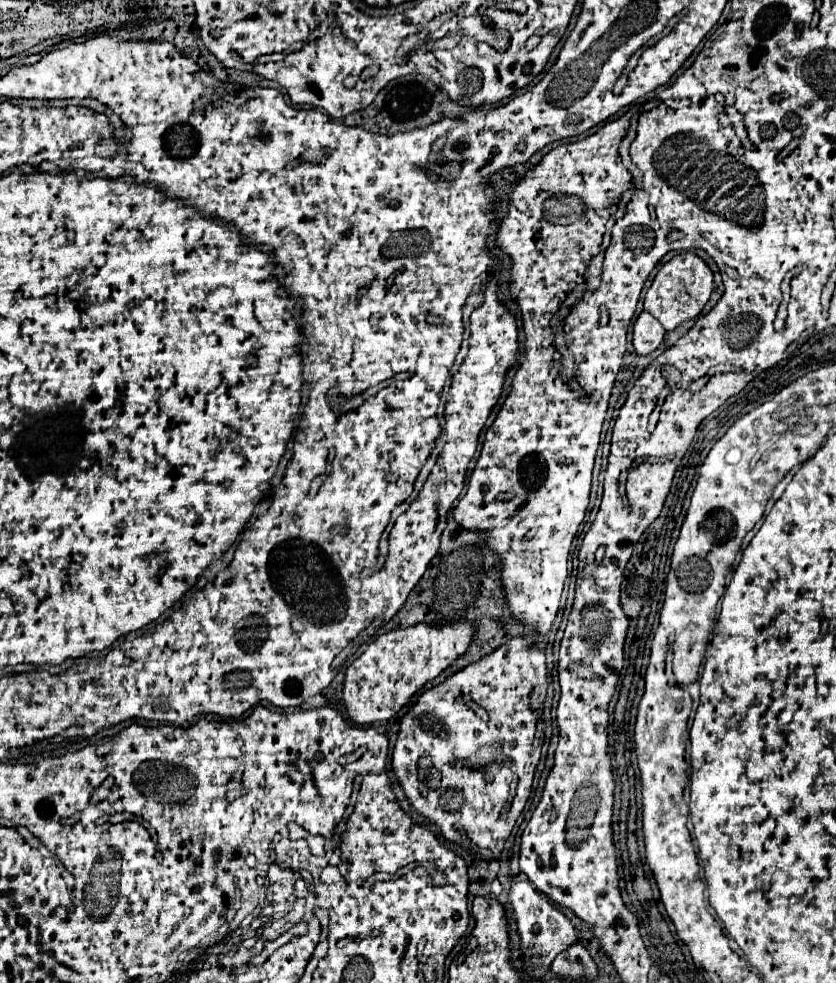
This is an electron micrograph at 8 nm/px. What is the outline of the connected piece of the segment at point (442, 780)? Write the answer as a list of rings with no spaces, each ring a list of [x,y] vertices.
[[[516,637],[516,639],[508,641],[506,645],[502,645],[496,653],[486,655],[484,659],[468,665],[468,669],[462,669],[456,675],[448,677],[442,685],[438,685],[438,687],[426,691],[424,695],[420,695],[418,703],[412,705],[410,711],[406,713],[406,717],[400,721],[400,733],[398,733],[398,741],[396,741],[394,755],[392,755],[392,769],[394,769],[394,775],[400,779],[400,785],[402,785],[404,793],[406,793],[406,797],[410,799],[412,807],[420,815],[424,815],[428,821],[436,823],[442,829],[446,839],[450,839],[450,841],[454,841],[458,845],[468,845],[468,849],[474,855],[488,855],[488,859],[494,859],[490,855],[500,855],[502,853],[502,845],[510,837],[510,833],[512,833],[512,829],[516,825],[516,819],[522,813],[522,809],[524,809],[524,805],[526,805],[526,801],[530,797],[534,771],[536,771],[536,765],[538,765],[538,759],[540,759],[538,753],[532,749],[534,737],[536,737],[536,723],[540,721],[540,717],[530,707],[530,693],[534,691],[536,685],[540,685],[540,681],[546,681],[546,675],[548,675],[548,669],[546,669],[544,651],[536,649],[534,641],[530,641],[526,637]]]

